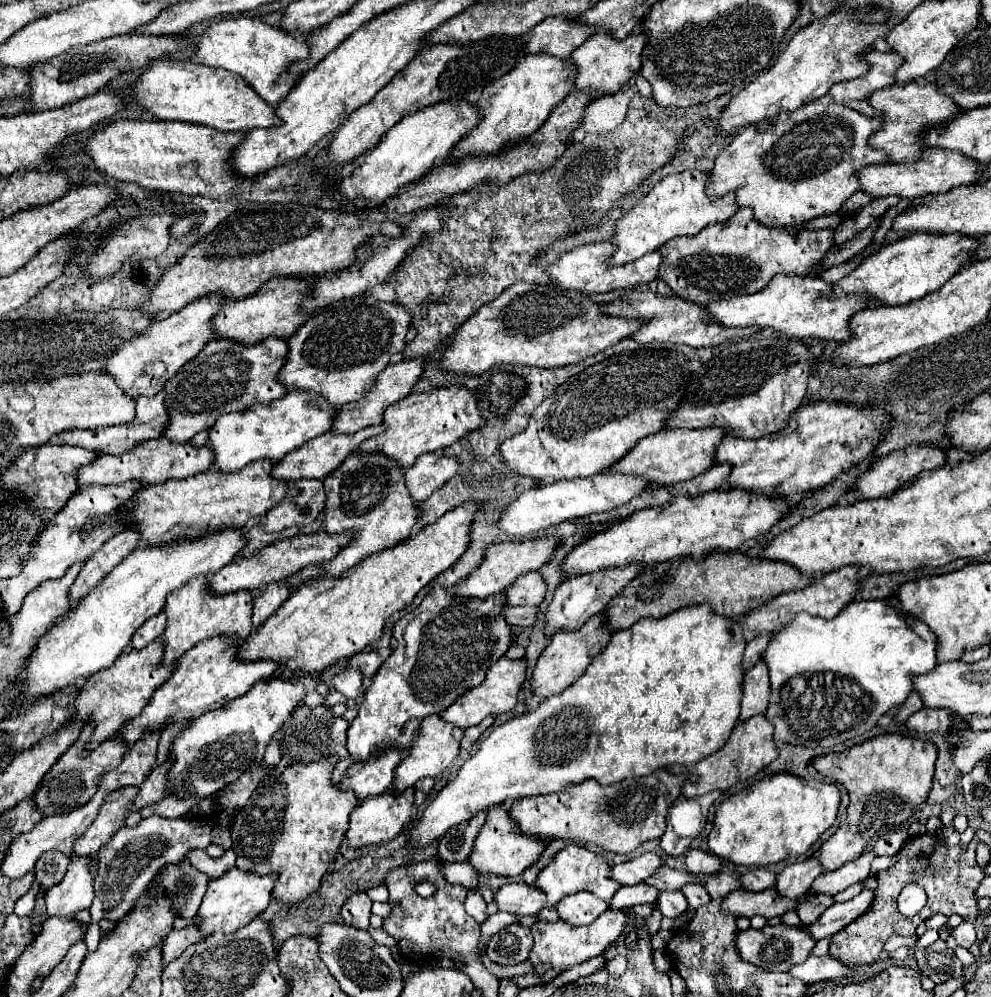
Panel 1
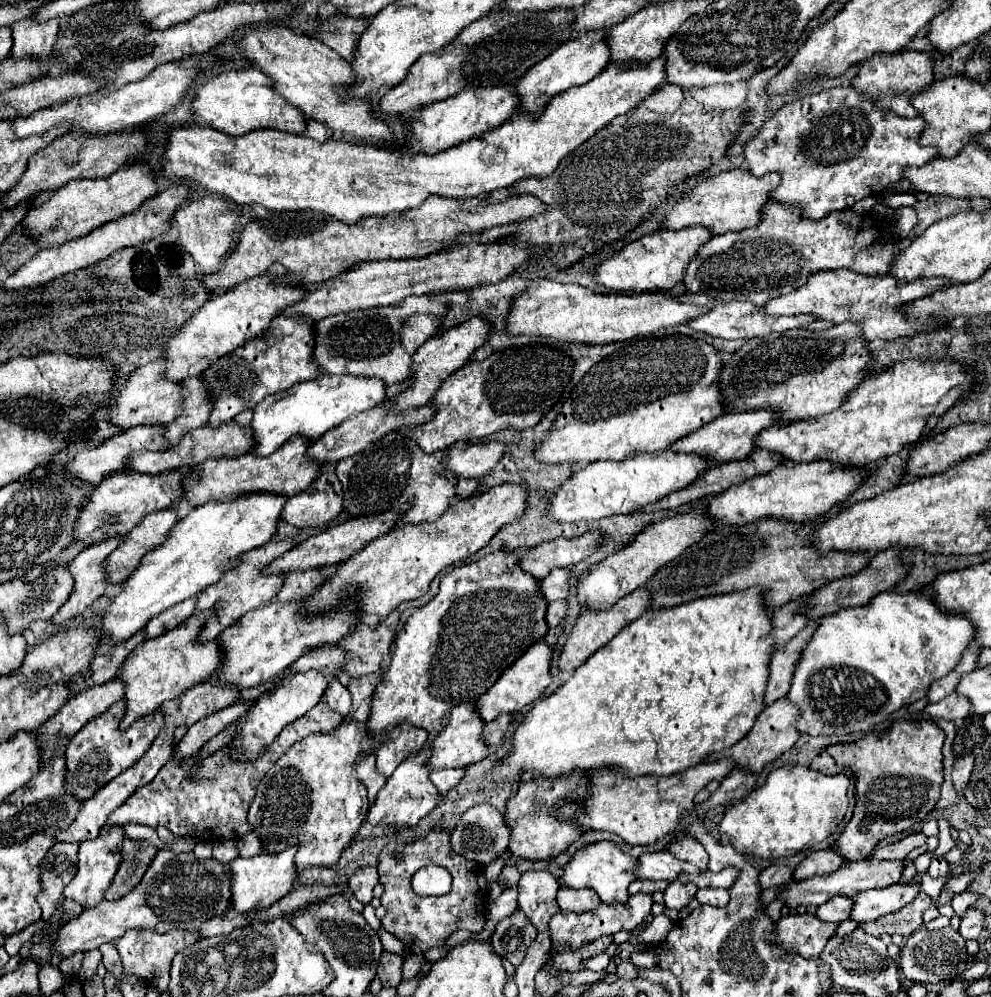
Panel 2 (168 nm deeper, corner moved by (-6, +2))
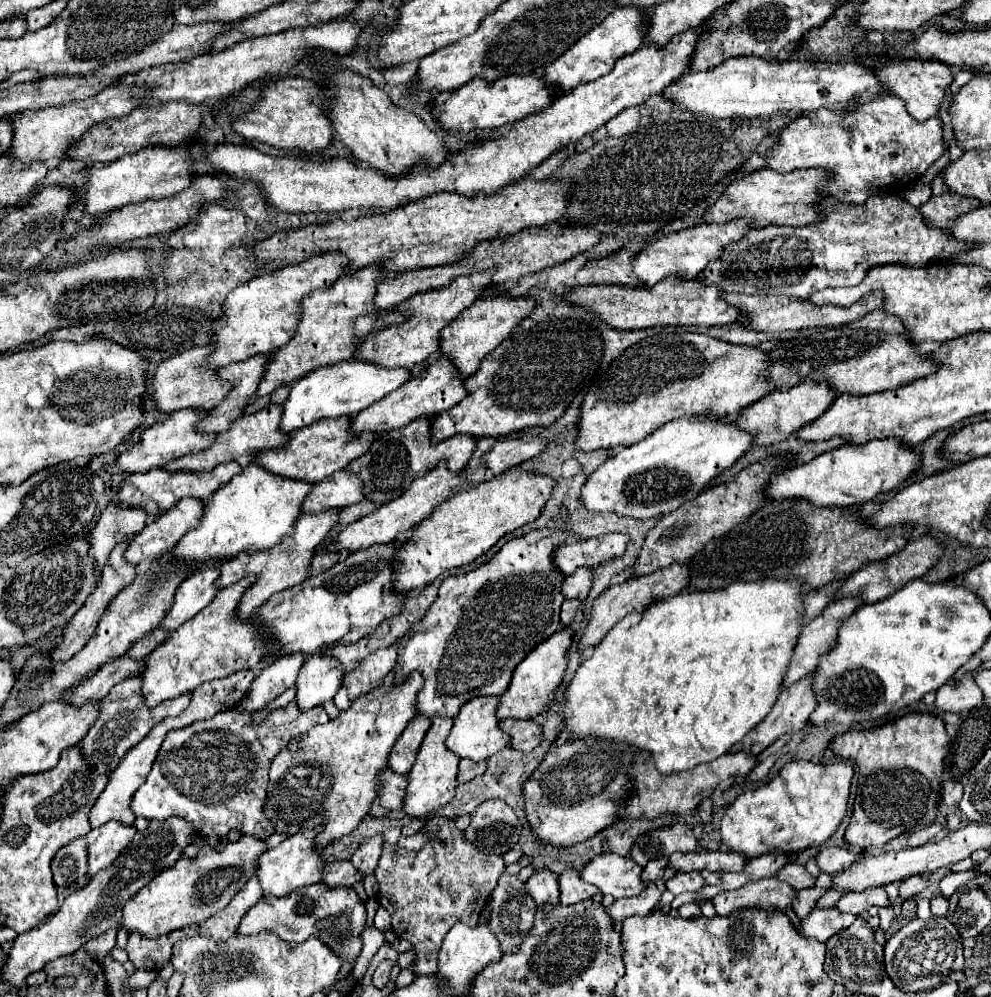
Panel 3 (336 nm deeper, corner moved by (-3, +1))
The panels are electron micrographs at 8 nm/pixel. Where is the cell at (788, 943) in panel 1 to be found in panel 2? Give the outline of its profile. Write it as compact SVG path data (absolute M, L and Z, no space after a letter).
M795 912L777 922L777 944L787 952L797 952L805 958L811 958L821 954L835 930L837 924L833 922L823 922L809 912Z

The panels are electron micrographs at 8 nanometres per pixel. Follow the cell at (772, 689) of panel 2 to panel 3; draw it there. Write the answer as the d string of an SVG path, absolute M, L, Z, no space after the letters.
M860 599L832 601L814 621L810 621L802 629L794 647L794 657L790 659L788 671L782 681L784 687L798 683L802 677L810 675L816 669L818 655L822 655L824 651L828 651L828 647L832 647L842 619L846 619L858 605Z

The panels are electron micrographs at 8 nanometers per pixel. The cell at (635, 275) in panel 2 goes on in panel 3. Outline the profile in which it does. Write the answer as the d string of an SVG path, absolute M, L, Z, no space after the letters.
M740 219L740 223L722 223L722 225L716 225L716 223L702 223L702 225L696 225L696 227L688 227L688 229L682 229L682 231L674 231L670 233L668 237L662 237L658 241L652 241L648 243L642 251L638 251L632 259L630 259L630 265L632 265L632 271L634 275L640 279L640 283L644 287L652 287L656 285L658 281L666 279L666 277L686 277L686 279L696 279L704 267L716 259L716 255L720 255L720 251L736 241L736 239L742 239L744 231L748 231L744 227L744 219Z

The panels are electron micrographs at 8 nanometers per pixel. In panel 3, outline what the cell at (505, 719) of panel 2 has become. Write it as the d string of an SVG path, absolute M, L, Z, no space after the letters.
M502 719L498 725L510 735L510 745L516 751L532 751L542 739L542 729L532 719Z

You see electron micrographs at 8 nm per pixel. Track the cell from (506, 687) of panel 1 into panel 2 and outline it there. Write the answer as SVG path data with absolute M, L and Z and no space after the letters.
M537 642L535 646L531 646L531 650L527 650L509 670L503 672L503 676L495 682L495 686L491 686L491 690L487 690L487 694L477 698L477 710L479 710L481 718L485 722L491 722L499 714L521 712L525 706L535 702L553 680L551 672L549 672L551 654L553 654L553 646L549 646L545 642Z

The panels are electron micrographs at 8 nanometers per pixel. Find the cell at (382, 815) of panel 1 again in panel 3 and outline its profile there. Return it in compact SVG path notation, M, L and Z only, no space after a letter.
M434 719L432 727L428 729L420 751L416 755L416 761L412 769L406 773L408 777L408 787L406 787L406 797L402 803L402 811L410 817L426 817L430 811L444 807L456 789L456 771L458 771L458 759L444 747L444 739L448 737L448 731L452 729L450 719Z

